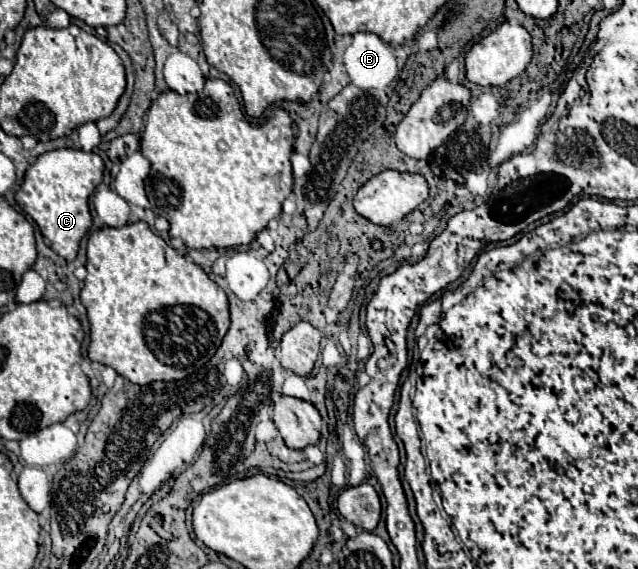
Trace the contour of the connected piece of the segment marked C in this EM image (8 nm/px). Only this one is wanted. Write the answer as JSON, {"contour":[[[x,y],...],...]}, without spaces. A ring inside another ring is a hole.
{"contour":[[[56,149],[40,155],[24,175],[24,183],[16,191],[18,205],[36,221],[50,247],[64,259],[72,261],[78,255],[82,237],[92,225],[88,199],[102,183],[104,161],[96,153],[80,149]]]}

